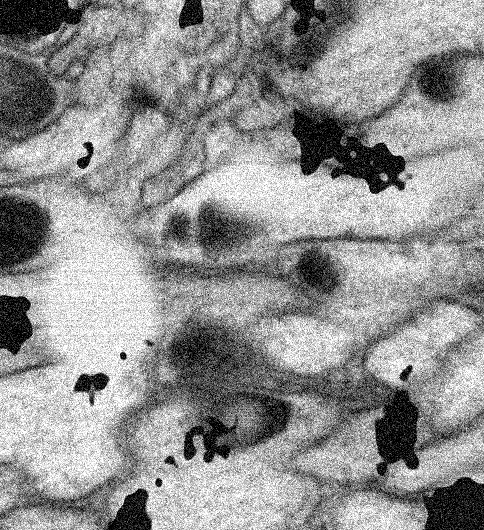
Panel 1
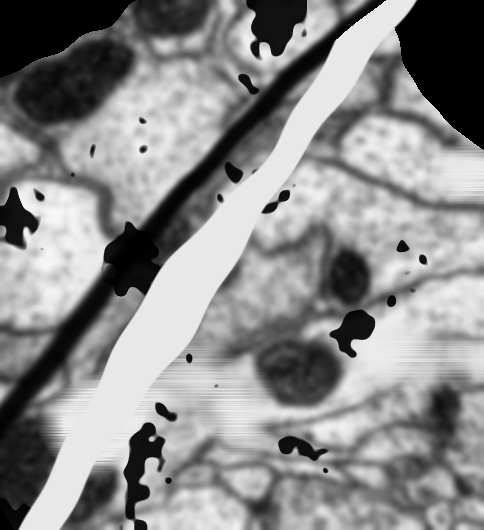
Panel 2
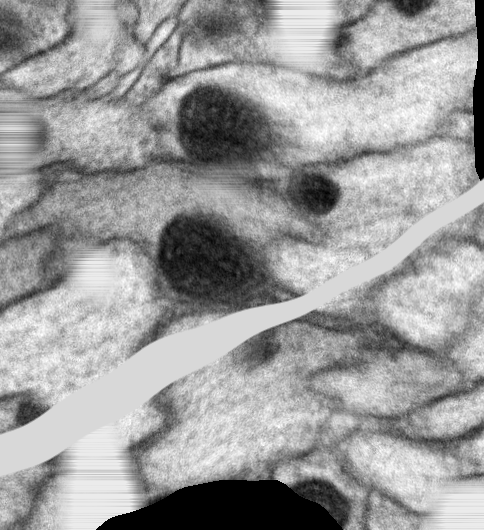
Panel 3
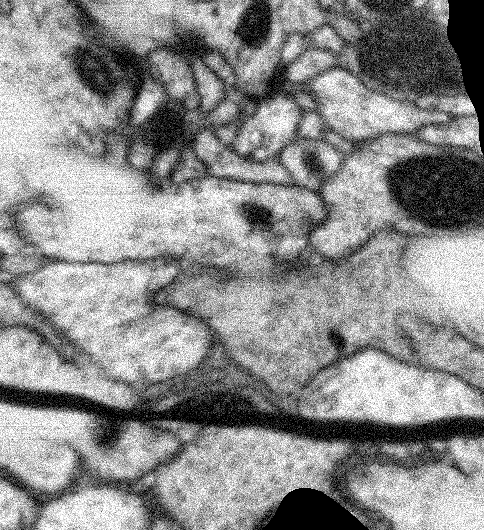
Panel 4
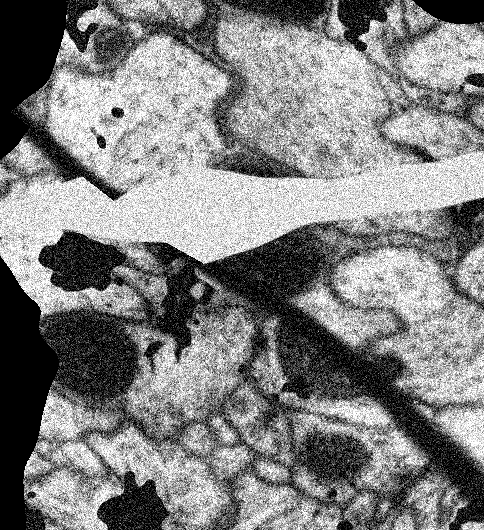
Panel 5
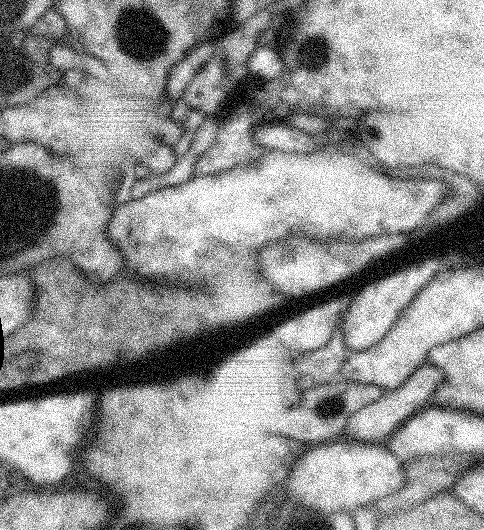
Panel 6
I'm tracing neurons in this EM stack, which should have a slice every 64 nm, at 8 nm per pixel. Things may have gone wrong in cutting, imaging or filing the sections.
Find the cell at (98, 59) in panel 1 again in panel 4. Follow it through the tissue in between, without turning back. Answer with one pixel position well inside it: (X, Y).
(311, 62)

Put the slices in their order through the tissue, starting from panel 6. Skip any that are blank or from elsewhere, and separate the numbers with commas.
6, 4, 1, 2, 3, 5

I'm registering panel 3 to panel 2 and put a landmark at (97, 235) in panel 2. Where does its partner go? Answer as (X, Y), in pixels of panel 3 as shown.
(118, 351)

